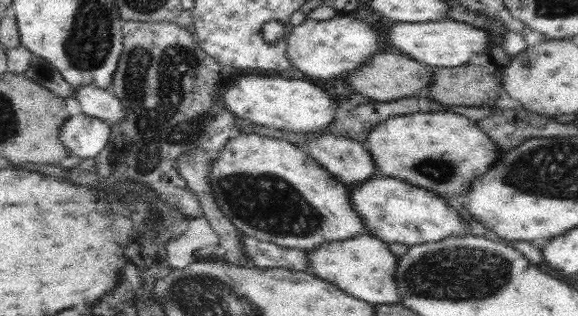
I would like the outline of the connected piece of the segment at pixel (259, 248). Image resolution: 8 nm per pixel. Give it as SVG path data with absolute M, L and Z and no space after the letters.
M241 233L244 252L255 267L310 272L308 251L279 246Z

